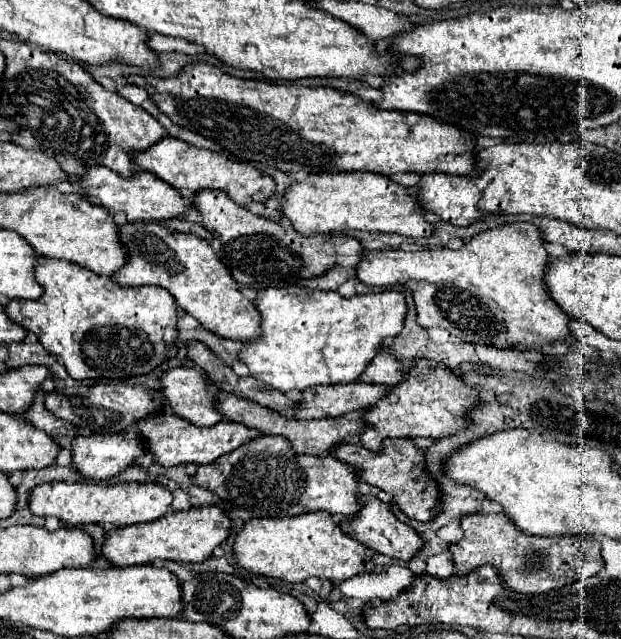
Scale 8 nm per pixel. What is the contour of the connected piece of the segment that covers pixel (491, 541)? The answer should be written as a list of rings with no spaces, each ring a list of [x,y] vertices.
[[[465,515],[463,517],[465,537],[451,545],[455,573],[467,575],[481,565],[493,565],[499,569],[503,583],[517,593],[547,593],[579,579],[589,579],[603,569],[601,543],[593,537],[571,535],[571,537],[533,537],[525,535],[505,515]]]

